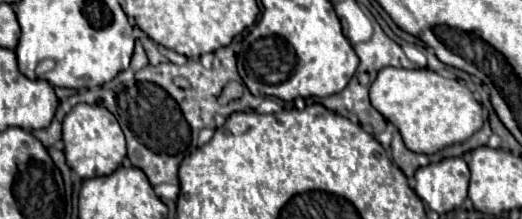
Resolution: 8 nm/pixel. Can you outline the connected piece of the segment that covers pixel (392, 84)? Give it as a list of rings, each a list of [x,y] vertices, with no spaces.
[[[382,68],[370,86],[370,102],[400,130],[406,148],[422,154],[466,142],[484,124],[484,110],[474,94],[456,80],[448,80],[428,68]]]

